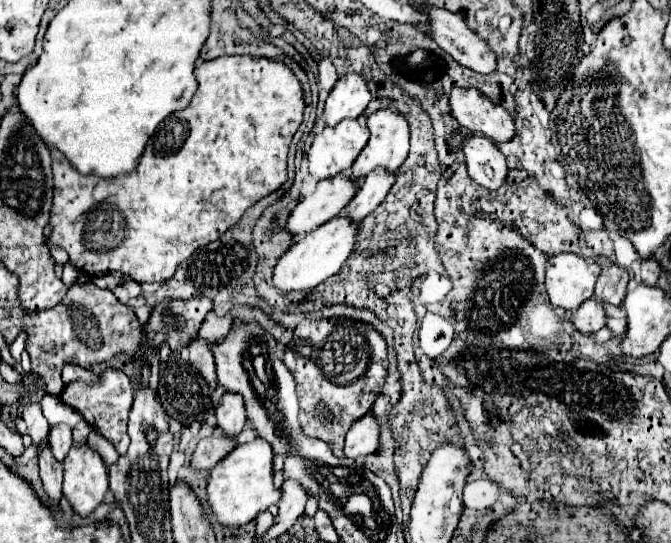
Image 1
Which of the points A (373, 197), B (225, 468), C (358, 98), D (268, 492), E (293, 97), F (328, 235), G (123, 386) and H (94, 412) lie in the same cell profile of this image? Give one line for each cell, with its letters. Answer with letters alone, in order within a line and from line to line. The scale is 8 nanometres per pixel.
A
B D
C
E
F
G H

